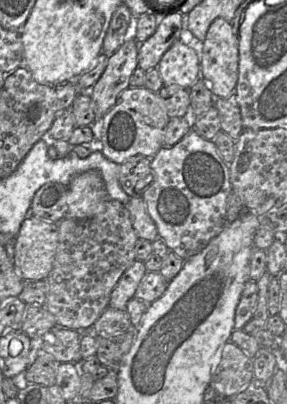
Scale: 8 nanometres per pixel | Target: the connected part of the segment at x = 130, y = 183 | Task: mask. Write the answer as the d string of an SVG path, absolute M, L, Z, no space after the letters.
M136 155L120 164L118 179L120 186L130 197L139 197L153 182L151 159Z

